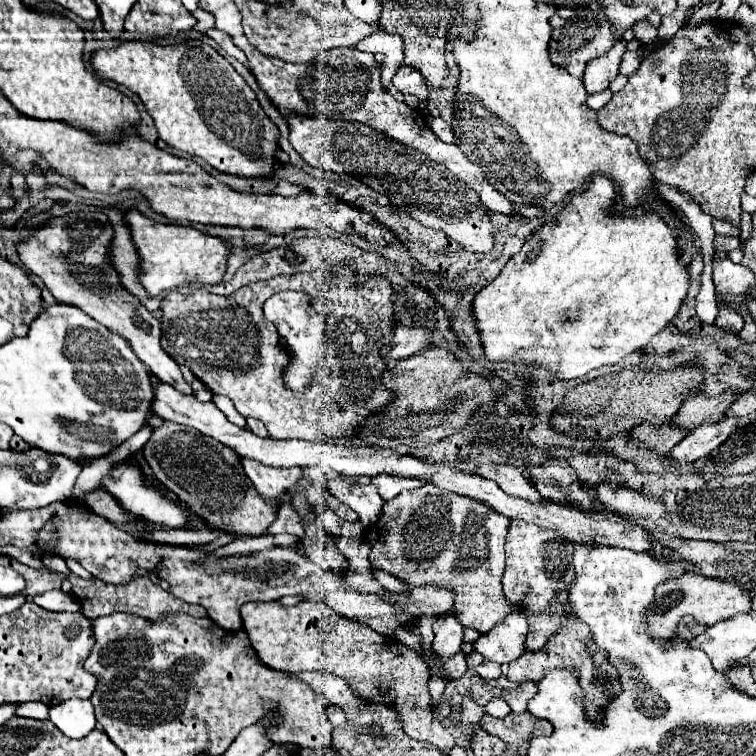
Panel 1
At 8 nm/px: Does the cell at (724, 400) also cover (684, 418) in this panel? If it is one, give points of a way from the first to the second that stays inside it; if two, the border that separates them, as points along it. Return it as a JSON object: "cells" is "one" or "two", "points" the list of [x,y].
{"cells":"one","points":[[721,406]]}

